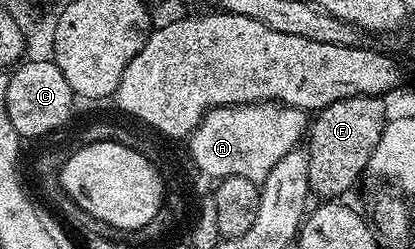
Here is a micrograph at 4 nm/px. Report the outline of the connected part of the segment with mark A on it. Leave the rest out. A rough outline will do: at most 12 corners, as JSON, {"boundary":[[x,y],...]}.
{"boundary":[[214,107],[188,136],[214,181],[261,184],[303,142],[307,112]]}

